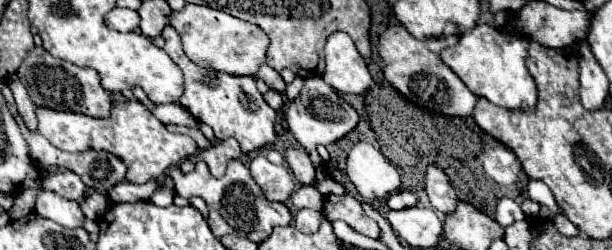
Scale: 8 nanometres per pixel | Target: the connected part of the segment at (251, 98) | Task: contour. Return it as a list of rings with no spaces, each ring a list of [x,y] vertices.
[[[166,26],[162,30],[162,36],[166,40],[164,50],[170,54],[170,58],[180,66],[184,72],[184,96],[182,106],[200,122],[208,124],[218,140],[236,138],[240,142],[240,148],[244,154],[254,152],[266,144],[272,144],[276,140],[274,134],[274,120],[276,112],[262,100],[262,94],[256,88],[256,80],[250,76],[230,76],[230,74],[218,74],[216,70],[206,70],[200,66],[194,66],[182,50],[178,32],[172,26]]]

